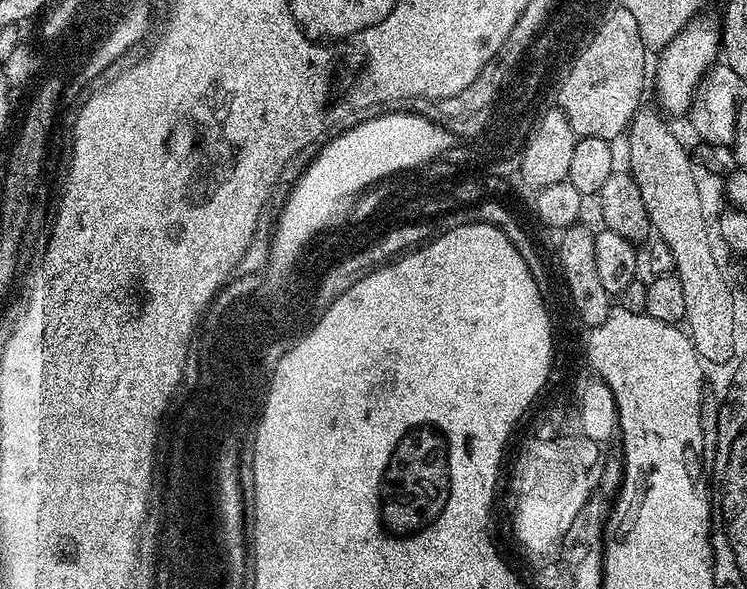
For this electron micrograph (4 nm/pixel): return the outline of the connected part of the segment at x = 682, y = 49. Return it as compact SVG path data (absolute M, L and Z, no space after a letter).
M701 14L696 19L691 20L665 48L659 49L660 61L656 64L657 102L655 101L655 103L669 117L680 115L683 117L692 107L692 100L695 98L696 88L699 86L700 80L717 63L721 52L721 21L719 19L711 20L708 14Z

